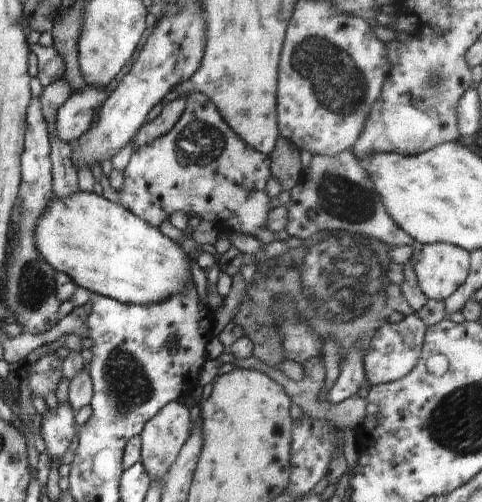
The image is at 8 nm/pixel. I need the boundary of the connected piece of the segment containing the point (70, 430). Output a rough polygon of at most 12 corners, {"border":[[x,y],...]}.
{"border":[[68,402],[42,415],[45,452],[61,461],[76,435]]}

